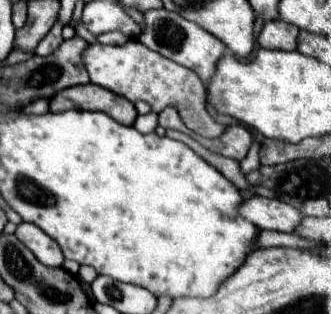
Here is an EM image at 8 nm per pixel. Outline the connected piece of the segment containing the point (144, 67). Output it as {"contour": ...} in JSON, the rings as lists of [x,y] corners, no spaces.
{"contour":[[[130,40],[122,46],[104,46],[104,44],[92,44],[84,52],[84,64],[90,74],[90,82],[98,84],[106,90],[112,90],[114,94],[120,94],[122,98],[130,102],[148,102],[154,112],[164,110],[166,106],[176,106],[180,110],[180,116],[184,118],[184,124],[194,130],[200,136],[214,138],[224,132],[224,124],[218,124],[204,108],[206,100],[206,86],[198,78],[196,72],[188,70],[186,66],[180,66],[172,62],[170,58],[164,58],[158,52],[148,50],[142,42]]]}

